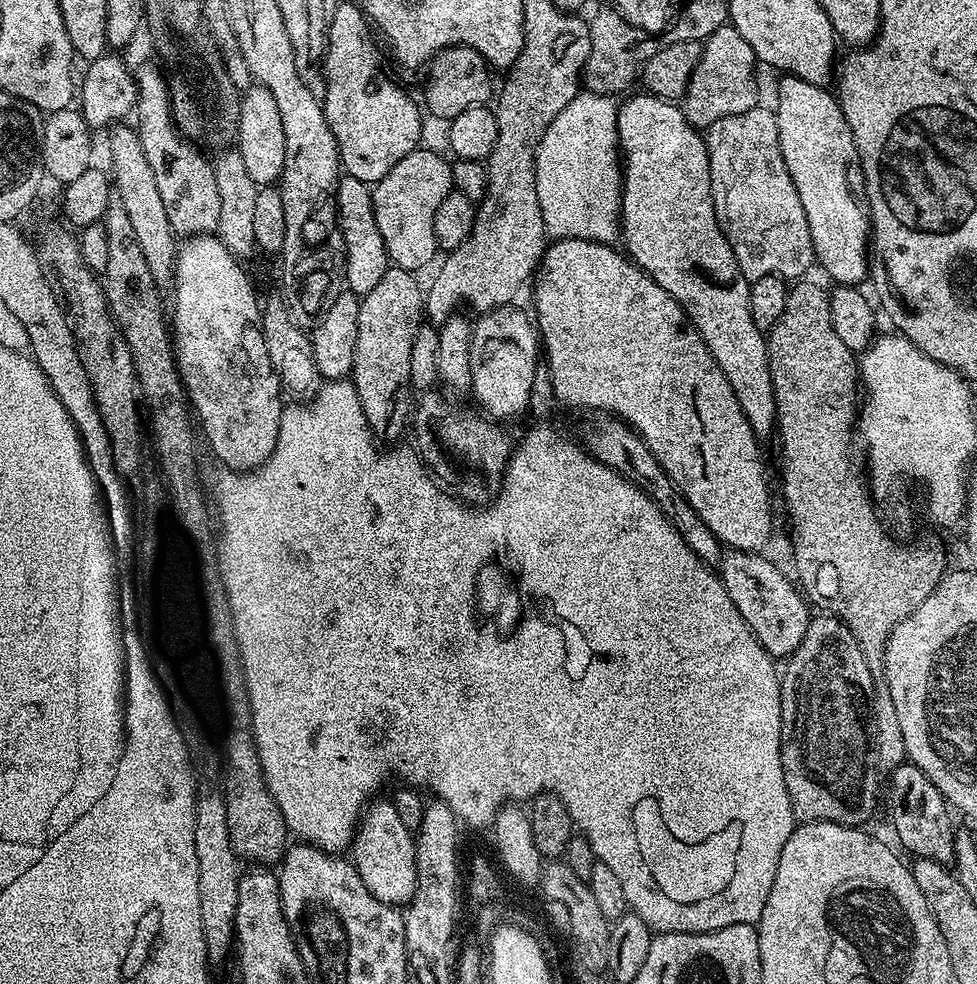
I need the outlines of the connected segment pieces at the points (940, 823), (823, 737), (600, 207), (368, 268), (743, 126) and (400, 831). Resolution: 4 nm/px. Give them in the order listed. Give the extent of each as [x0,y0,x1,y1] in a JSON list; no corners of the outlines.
[[888,762,957,865],[780,614,877,828],[536,91,622,244],[336,174,390,298],[706,106,816,282],[350,798,416,906]]

